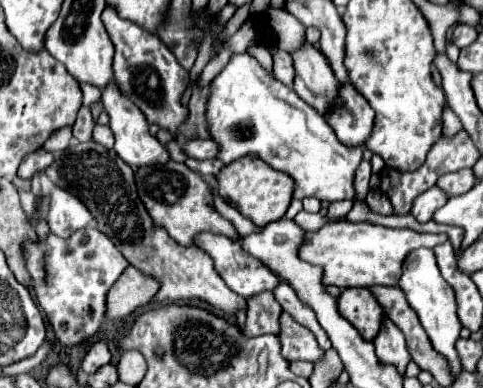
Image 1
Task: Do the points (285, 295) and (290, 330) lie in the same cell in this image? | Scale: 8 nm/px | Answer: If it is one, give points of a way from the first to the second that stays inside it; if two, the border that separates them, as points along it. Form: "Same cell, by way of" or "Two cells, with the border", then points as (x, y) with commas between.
Two cells, with the border (282, 311), (289, 313), (299, 324), (309, 328), (317, 339), (319, 348), (324, 351)

